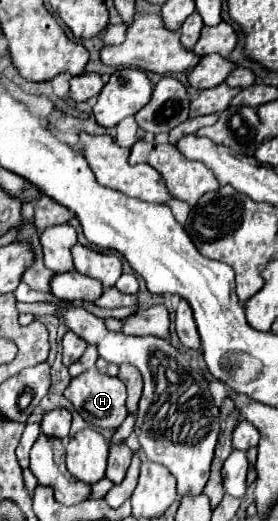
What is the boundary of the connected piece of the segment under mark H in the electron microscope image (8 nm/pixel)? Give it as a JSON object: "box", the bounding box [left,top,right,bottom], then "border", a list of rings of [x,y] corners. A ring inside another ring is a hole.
{"box":[65,344,127,428],"border":[[[89,344],[85,354],[75,364],[69,366],[73,380],[65,390],[65,398],[71,400],[71,404],[75,406],[75,410],[81,414],[81,418],[87,424],[91,424],[95,428],[119,428],[127,416],[125,384],[119,378],[111,378],[107,374],[101,374],[95,368],[95,360],[97,360],[97,348]]]}

